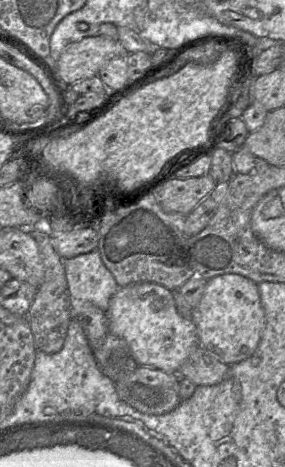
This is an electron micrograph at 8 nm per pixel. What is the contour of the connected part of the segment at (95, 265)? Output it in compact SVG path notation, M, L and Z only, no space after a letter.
M95 250L64 260L64 268L73 318L78 318L81 314L81 309L86 302L90 302L102 311L107 312L110 300L118 291L119 286L112 273L103 263L99 252Z

